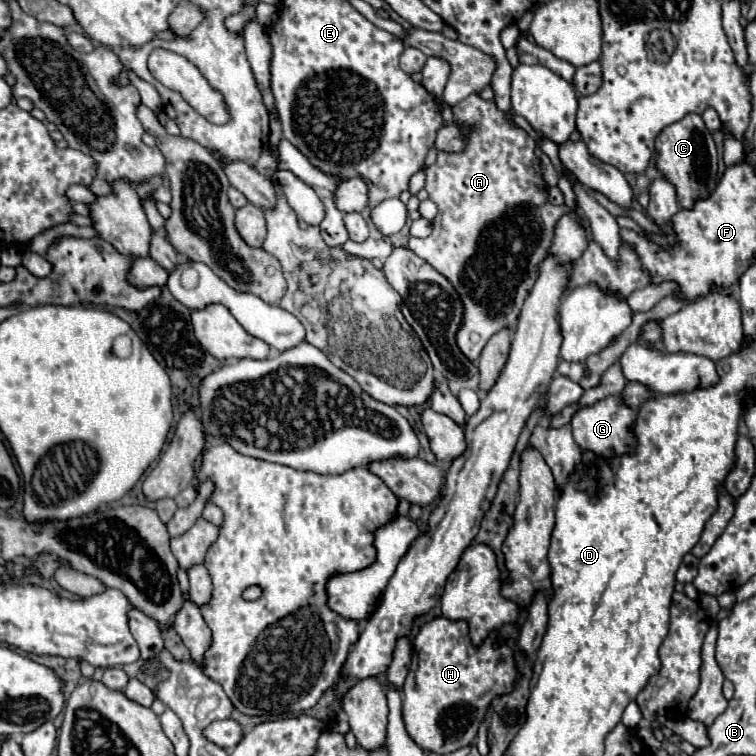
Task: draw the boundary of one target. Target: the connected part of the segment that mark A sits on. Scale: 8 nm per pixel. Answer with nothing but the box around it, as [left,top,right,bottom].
[409,94,567,362]

